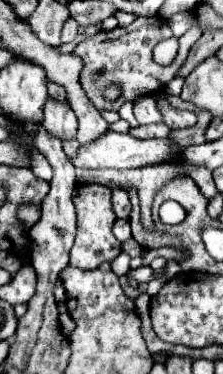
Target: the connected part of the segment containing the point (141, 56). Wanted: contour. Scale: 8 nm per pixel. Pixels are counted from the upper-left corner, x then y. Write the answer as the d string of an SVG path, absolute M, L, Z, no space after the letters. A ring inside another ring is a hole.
M150 16L150 18L136 18L130 26L126 28L116 28L110 32L98 32L96 36L92 36L90 40L84 40L80 46L76 46L74 54L78 54L80 58L84 58L84 70L82 70L82 88L86 90L90 102L98 108L98 110L114 110L118 112L120 106L128 100L134 100L138 96L144 94L154 94L164 90L164 86L174 80L180 74L182 64L186 62L186 56L190 52L190 48L194 46L194 42L200 38L200 30L198 26L192 26L184 36L180 36L180 52L178 58L174 60L172 66L158 66L152 60L152 50L158 42L172 38L172 30L166 24L166 20L162 20L160 16ZM112 82L118 82L122 86L122 96L116 102L106 102L102 92L104 88L108 88Z

